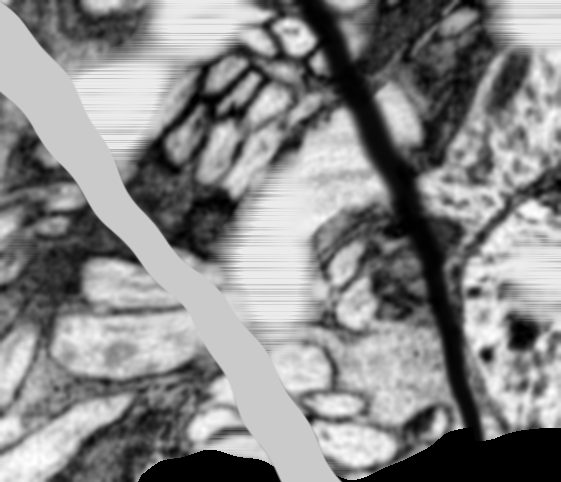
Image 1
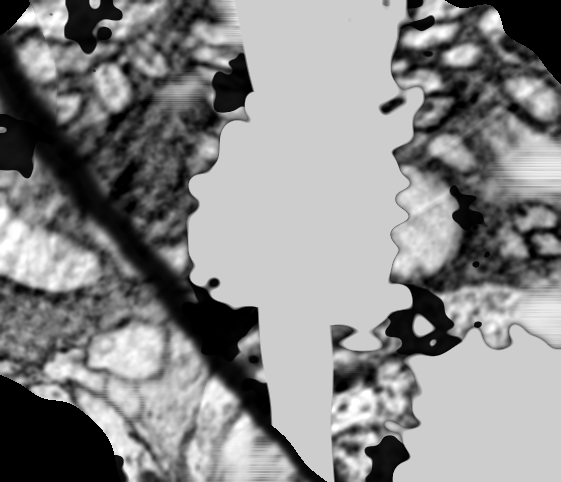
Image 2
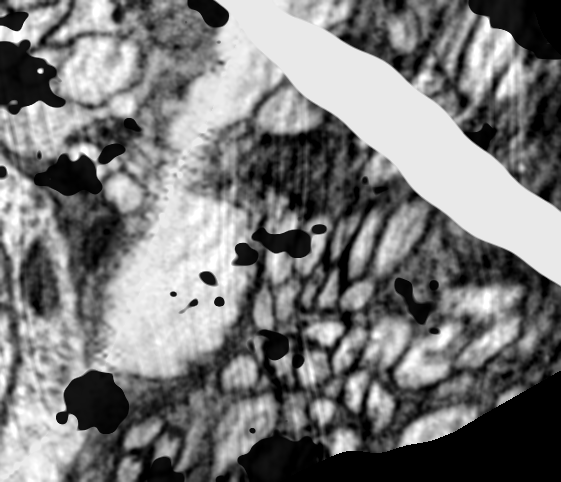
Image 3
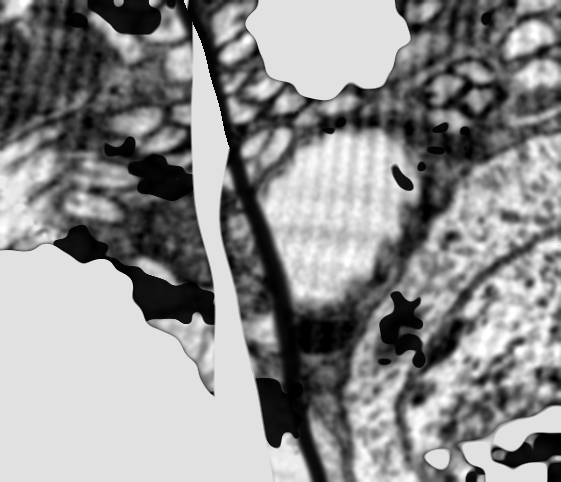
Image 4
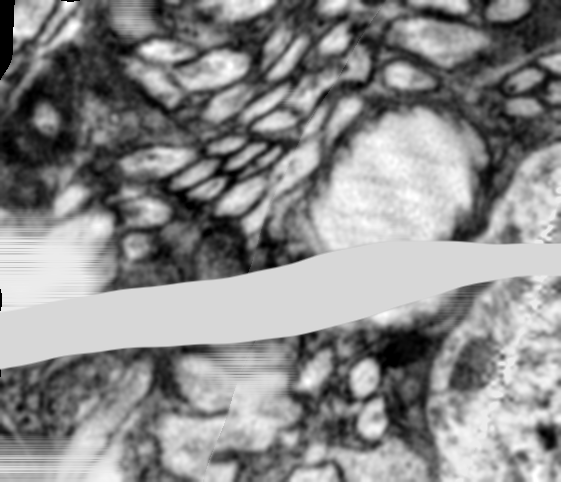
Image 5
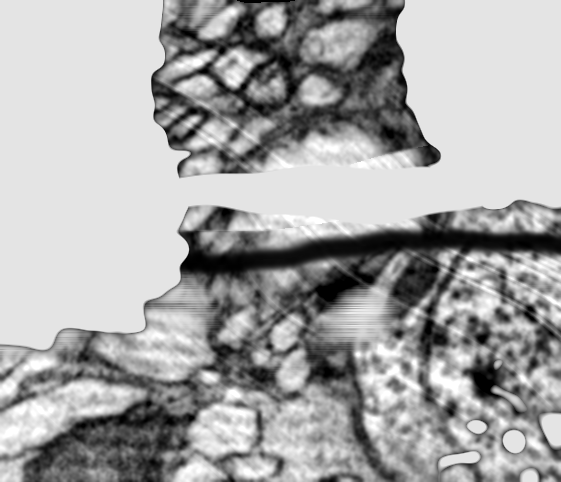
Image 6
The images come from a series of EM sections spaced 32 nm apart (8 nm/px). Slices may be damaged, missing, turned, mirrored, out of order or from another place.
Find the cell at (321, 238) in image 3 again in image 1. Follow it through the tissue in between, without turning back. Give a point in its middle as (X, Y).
(218, 153)

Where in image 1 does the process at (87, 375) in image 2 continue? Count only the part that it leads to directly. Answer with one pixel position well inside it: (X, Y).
(204, 426)

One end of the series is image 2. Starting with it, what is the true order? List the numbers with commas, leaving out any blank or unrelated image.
2, 4, 3, 5, 6, 1

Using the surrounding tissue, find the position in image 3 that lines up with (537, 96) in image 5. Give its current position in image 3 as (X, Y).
(145, 448)

